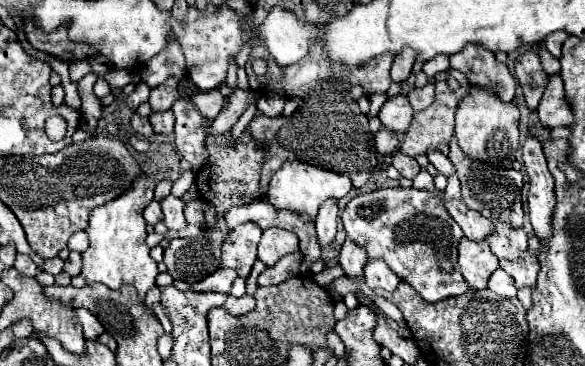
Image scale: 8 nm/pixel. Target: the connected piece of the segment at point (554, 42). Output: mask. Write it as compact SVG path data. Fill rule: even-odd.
M552 32L552 34L544 40L544 44L546 44L546 48L548 48L548 52L550 52L552 56L560 58L560 50L562 50L562 44L564 44L566 38L568 38L566 32Z

